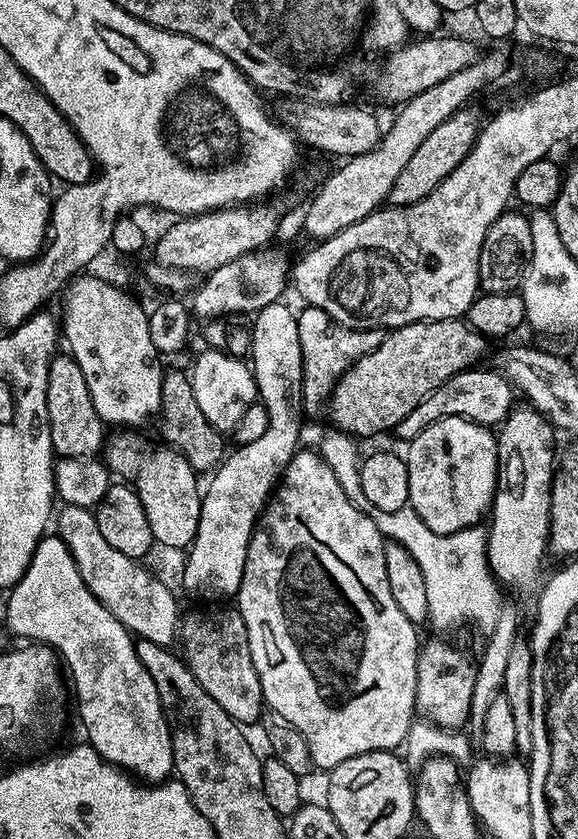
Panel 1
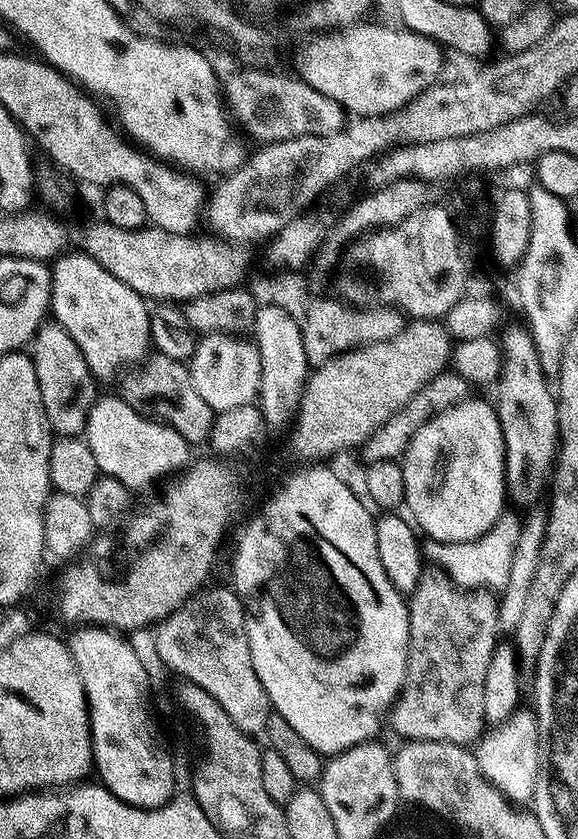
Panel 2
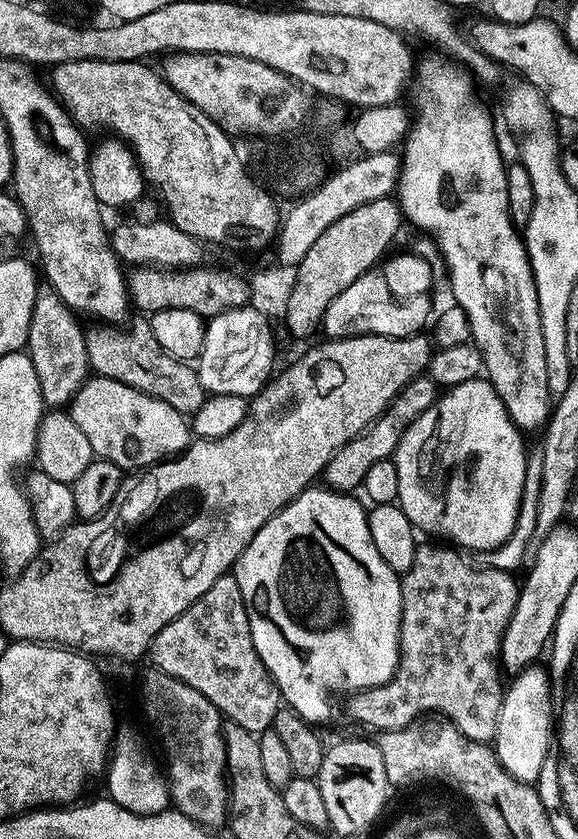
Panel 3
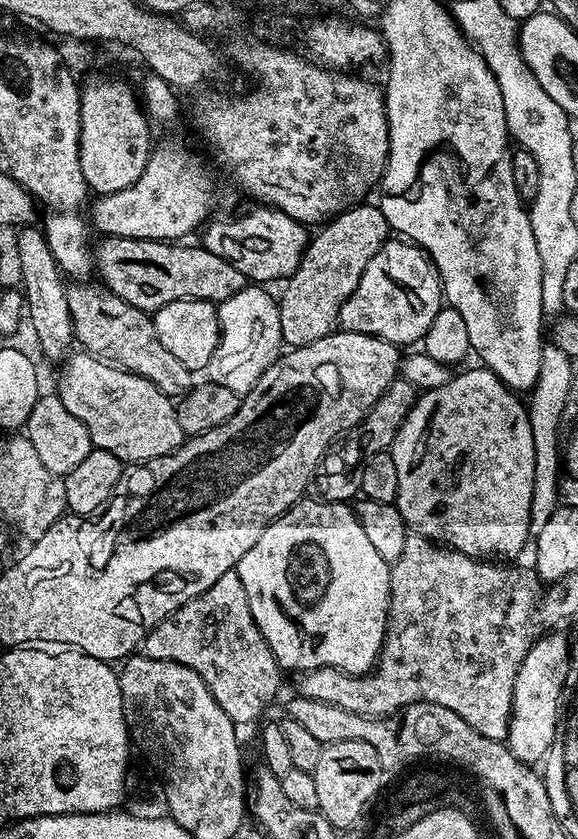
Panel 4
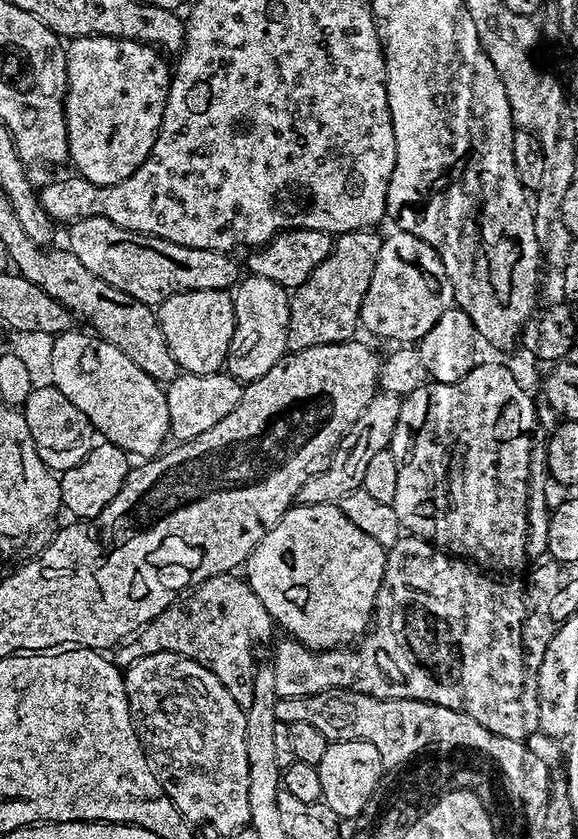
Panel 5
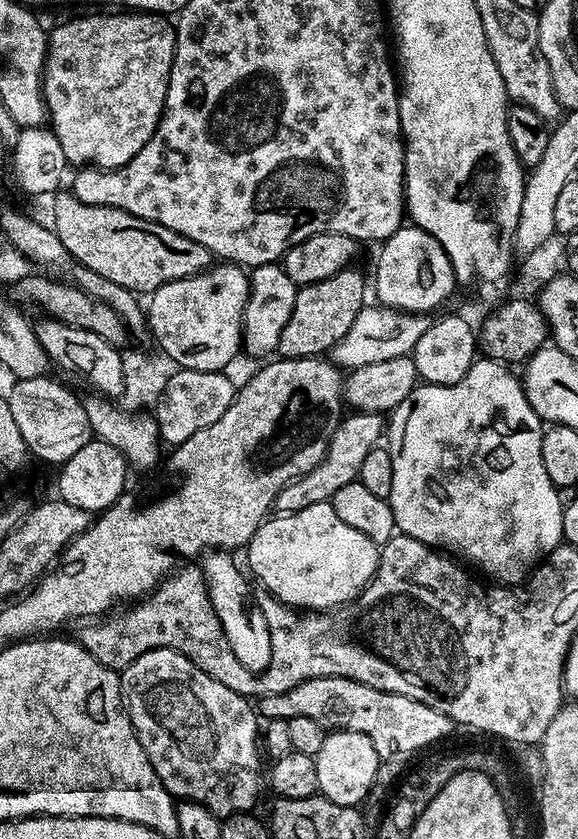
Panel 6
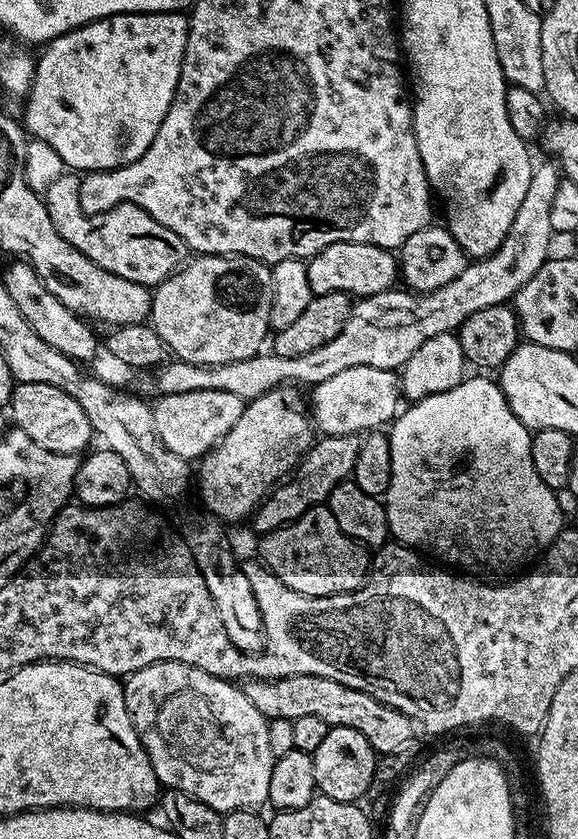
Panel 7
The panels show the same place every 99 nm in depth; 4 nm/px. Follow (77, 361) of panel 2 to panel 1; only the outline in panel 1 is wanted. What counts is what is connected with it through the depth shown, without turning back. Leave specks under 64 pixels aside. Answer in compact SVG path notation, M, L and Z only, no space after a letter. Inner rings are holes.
M58 354L51 362L47 376L47 416L51 446L57 457L93 457L101 453L106 442L106 425L97 417L81 368L71 355Z

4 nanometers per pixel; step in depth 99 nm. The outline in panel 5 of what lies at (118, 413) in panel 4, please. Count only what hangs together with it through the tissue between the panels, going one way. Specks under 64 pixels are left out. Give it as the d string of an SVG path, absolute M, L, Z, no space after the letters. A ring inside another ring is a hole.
M76 331L62 332L55 337L53 356L50 358L53 366L51 383L59 392L66 394L66 398L70 398L70 402L74 402L74 406L78 406L78 410L82 410L82 414L86 414L93 429L99 435L101 432L104 435L101 437L107 443L118 446L133 457L140 456L136 458L155 457L165 447L164 439L167 441L170 436L168 431L169 414L164 397L165 389L154 378L150 378L150 374L146 374L146 370L142 370L133 360L126 358L126 354L122 354L122 350L118 350L118 346L100 339L95 334L89 334L87 331L84 331L85 333Z

